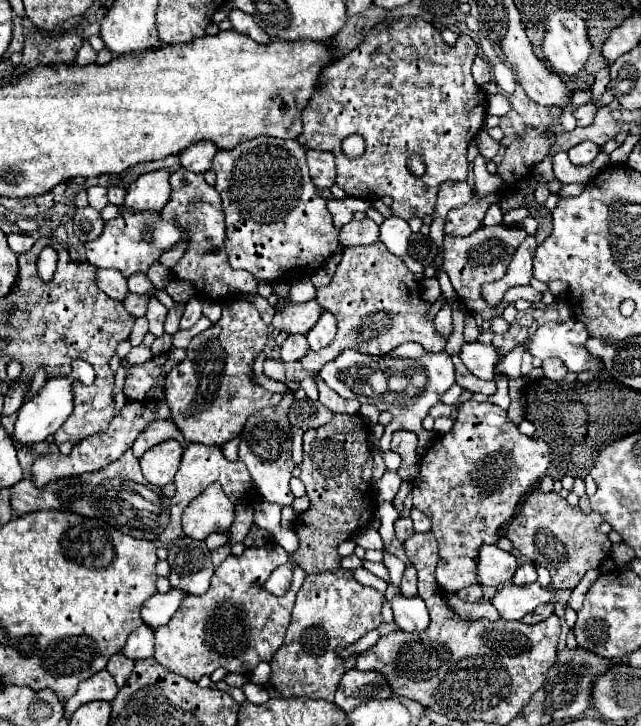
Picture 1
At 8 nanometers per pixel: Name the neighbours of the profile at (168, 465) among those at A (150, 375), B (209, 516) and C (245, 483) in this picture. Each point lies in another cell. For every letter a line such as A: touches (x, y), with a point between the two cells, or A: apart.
A: apart
B: apart
C: touches (179, 464)

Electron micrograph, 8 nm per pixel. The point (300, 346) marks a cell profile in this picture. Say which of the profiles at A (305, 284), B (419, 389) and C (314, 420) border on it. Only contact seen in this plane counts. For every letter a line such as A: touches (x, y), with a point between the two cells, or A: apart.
A: apart
B: apart
C: apart

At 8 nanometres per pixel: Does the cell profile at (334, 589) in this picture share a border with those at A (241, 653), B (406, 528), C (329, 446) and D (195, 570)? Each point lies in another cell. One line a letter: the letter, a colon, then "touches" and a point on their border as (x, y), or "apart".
A: touches (290, 617)
B: apart
C: touches (324, 570)
D: apart

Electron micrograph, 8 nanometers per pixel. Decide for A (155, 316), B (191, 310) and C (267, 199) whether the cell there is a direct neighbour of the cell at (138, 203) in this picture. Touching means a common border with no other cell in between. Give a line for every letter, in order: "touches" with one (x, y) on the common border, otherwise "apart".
A: apart
B: apart
C: apart

